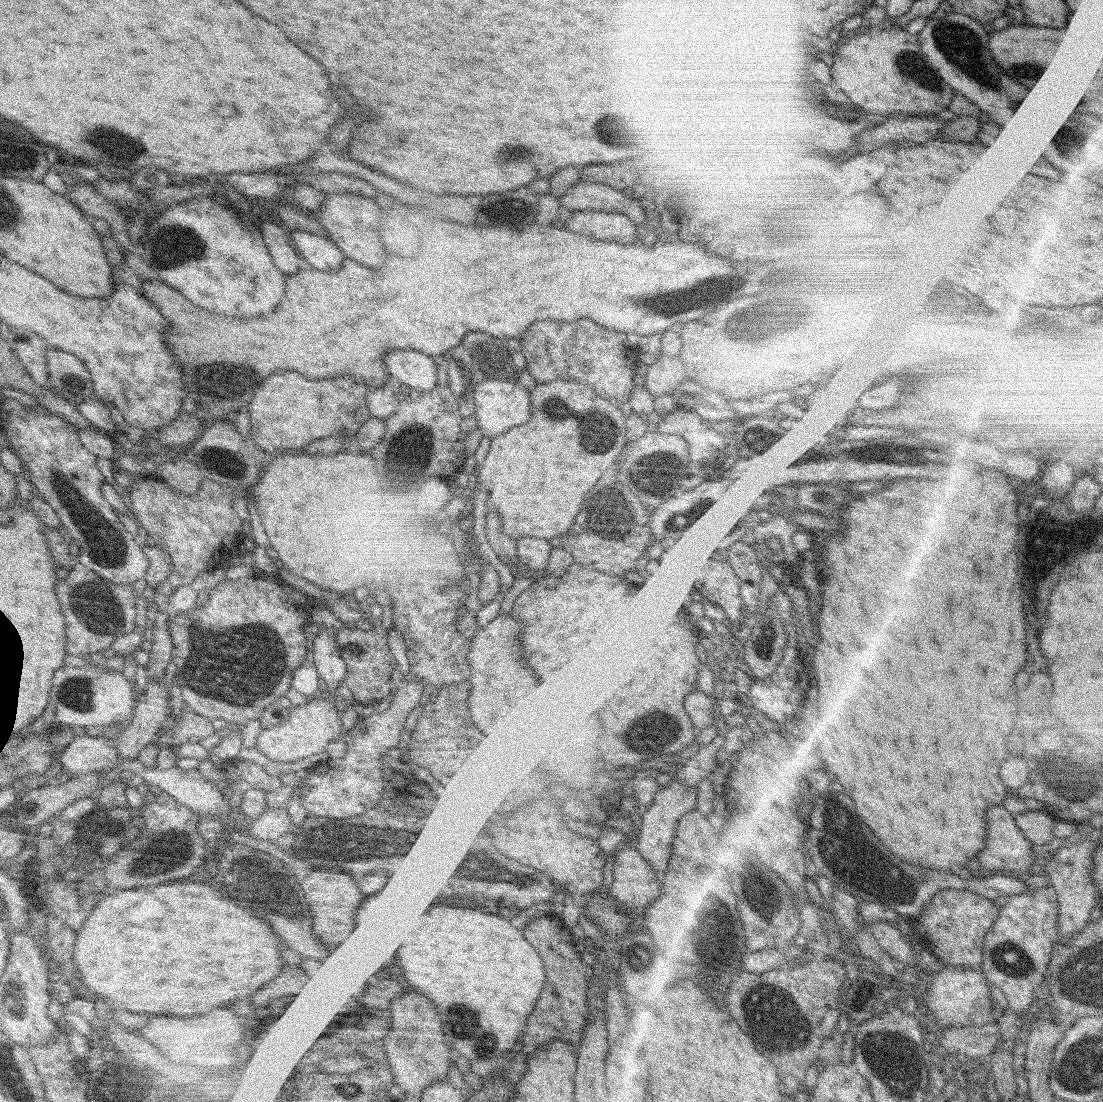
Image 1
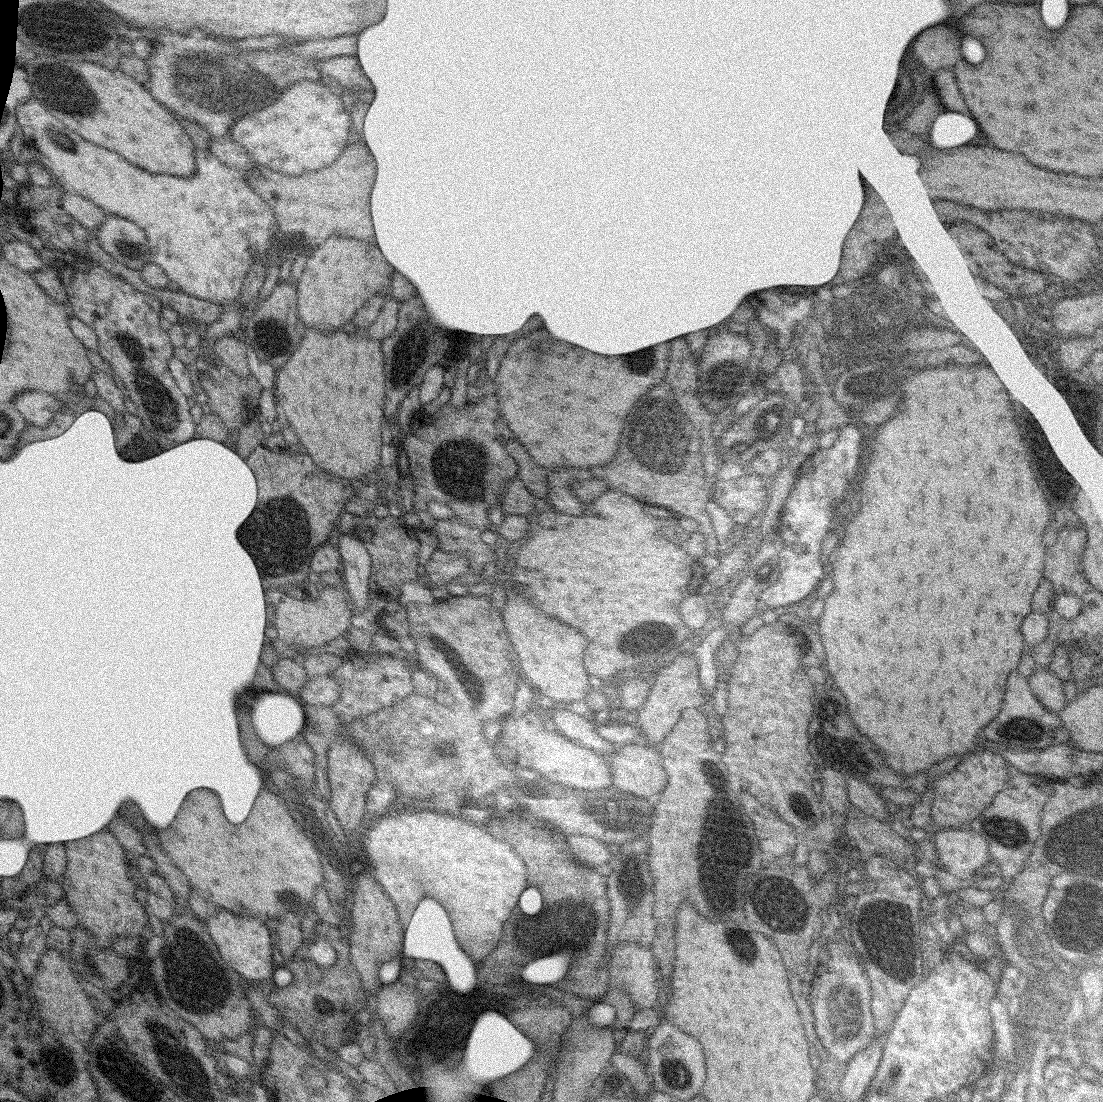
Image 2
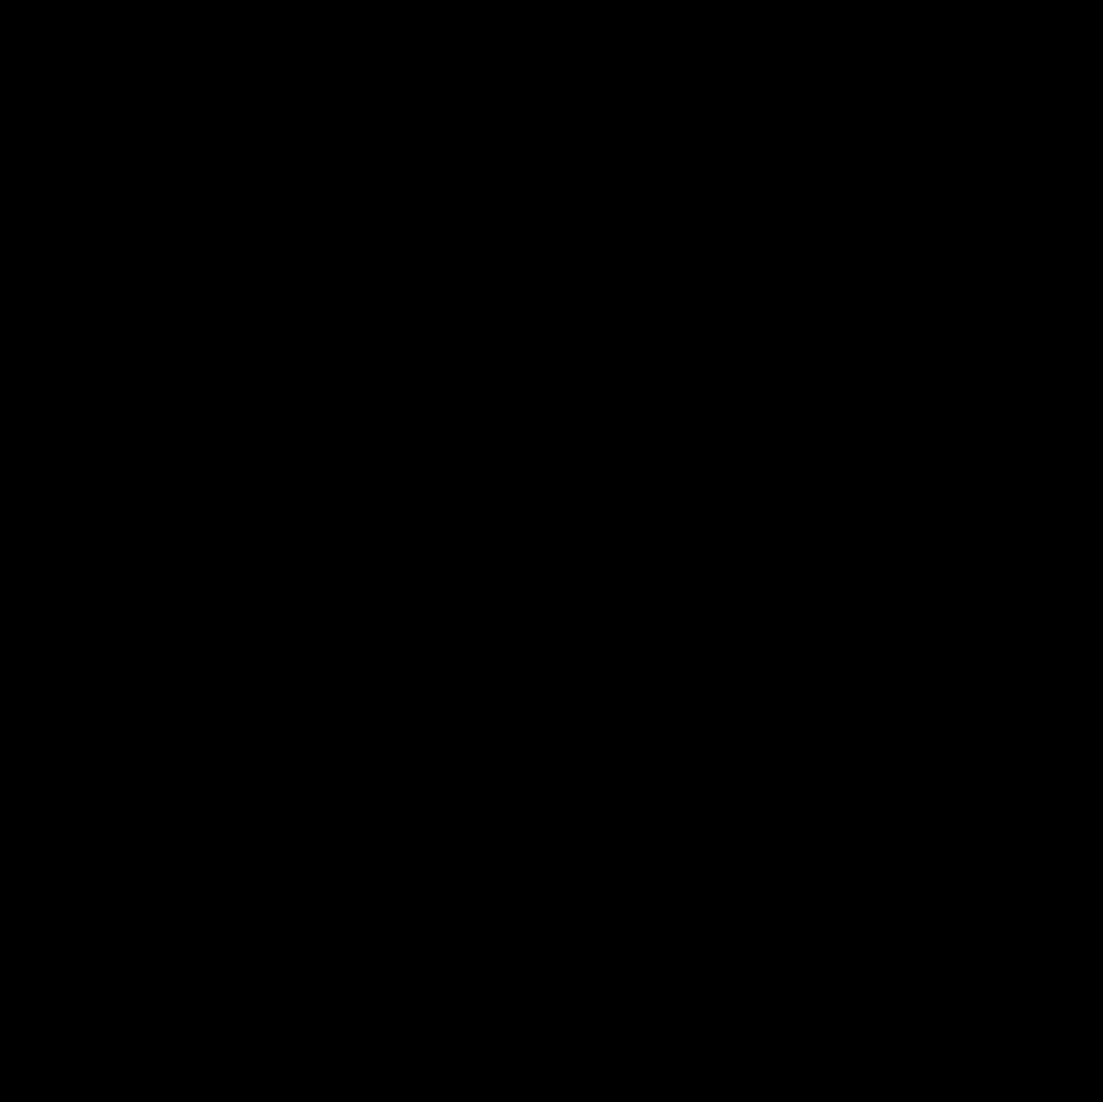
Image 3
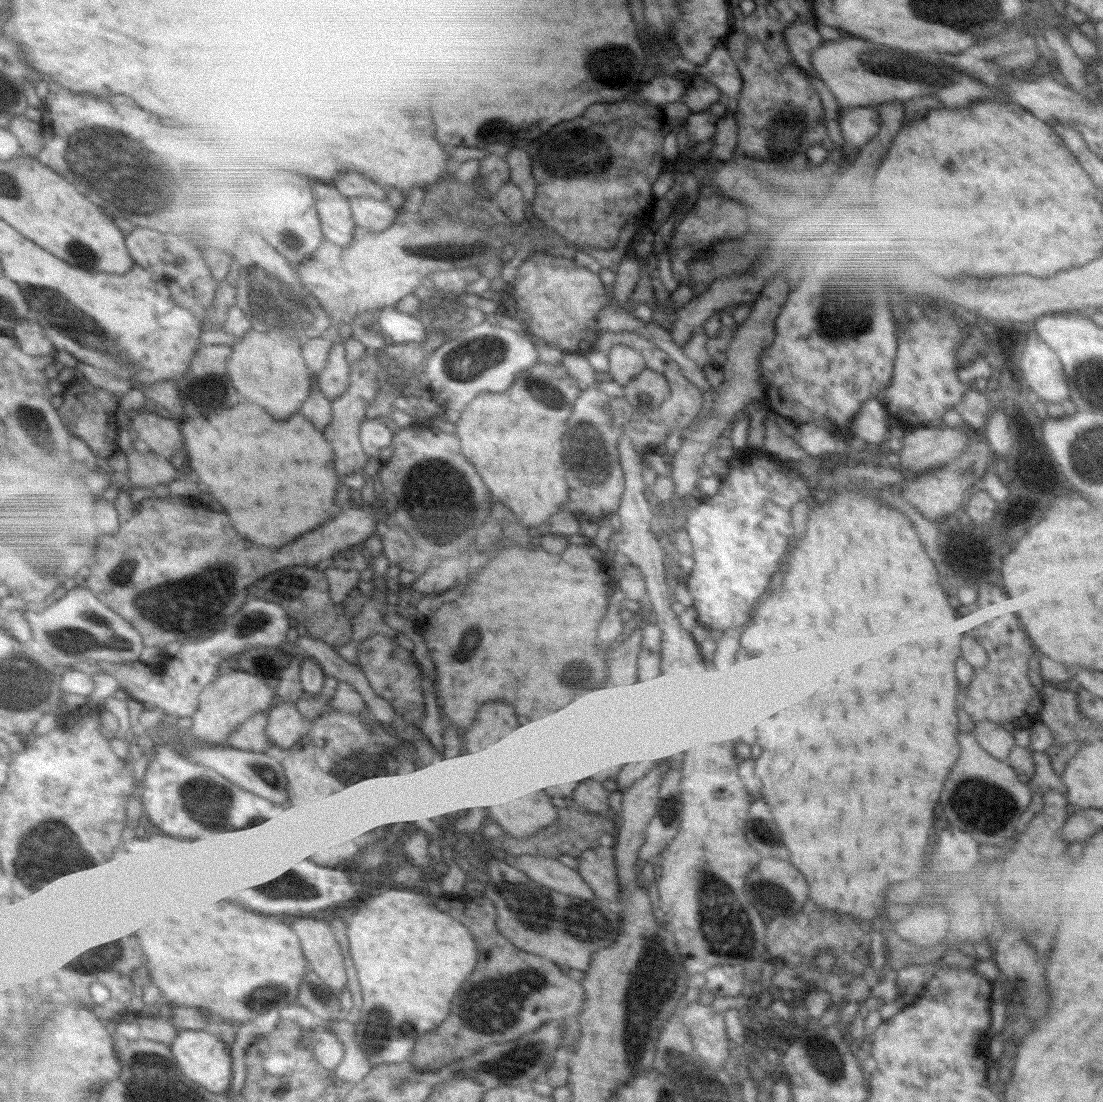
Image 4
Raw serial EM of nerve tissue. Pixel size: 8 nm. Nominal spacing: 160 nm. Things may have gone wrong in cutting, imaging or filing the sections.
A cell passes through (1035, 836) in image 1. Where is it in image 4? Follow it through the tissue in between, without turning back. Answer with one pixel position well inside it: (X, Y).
(997, 742)

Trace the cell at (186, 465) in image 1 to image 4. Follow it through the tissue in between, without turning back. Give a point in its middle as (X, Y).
(162, 433)

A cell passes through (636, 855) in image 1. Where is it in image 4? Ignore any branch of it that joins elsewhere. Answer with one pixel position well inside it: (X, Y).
(597, 867)

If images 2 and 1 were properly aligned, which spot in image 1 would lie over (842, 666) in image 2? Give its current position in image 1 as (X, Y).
(841, 767)

